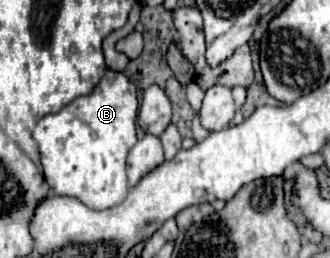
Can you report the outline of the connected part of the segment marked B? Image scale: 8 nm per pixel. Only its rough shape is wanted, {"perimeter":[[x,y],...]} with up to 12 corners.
{"perimeter":[[108,70],[34,128],[52,194],[128,194],[136,86]]}

